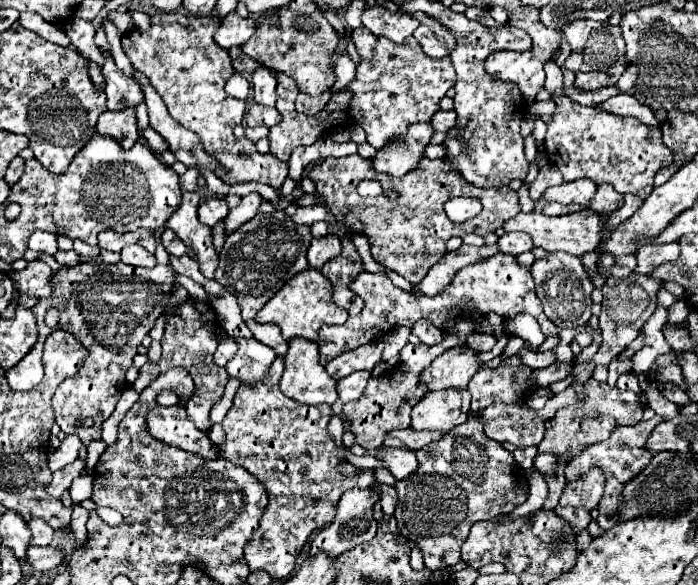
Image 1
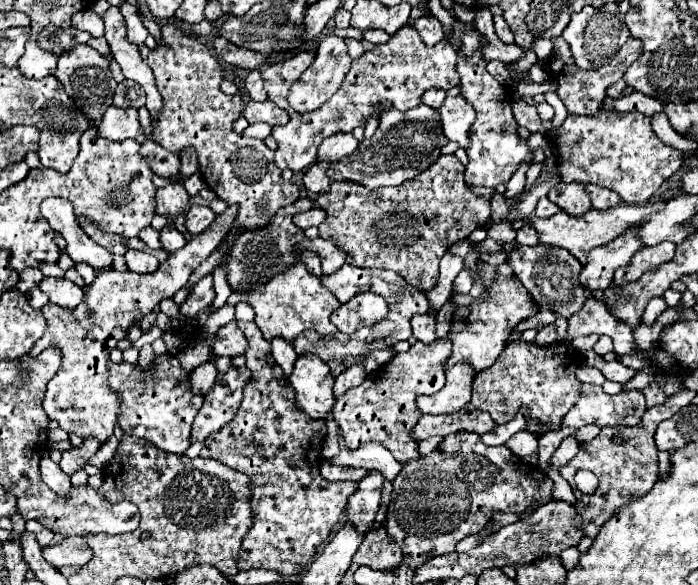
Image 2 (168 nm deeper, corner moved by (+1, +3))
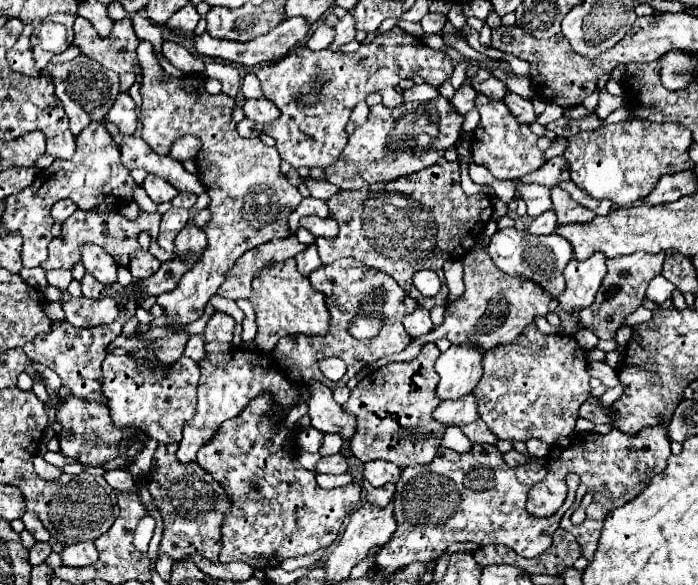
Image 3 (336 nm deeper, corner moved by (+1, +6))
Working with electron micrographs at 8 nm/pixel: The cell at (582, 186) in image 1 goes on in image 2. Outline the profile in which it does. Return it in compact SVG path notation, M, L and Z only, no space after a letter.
M558 183L550 189L548 199L574 217L582 217L586 211L592 209L588 193L584 193L584 185L580 183Z

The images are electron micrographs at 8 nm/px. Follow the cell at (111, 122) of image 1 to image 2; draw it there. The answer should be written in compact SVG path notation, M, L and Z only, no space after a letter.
M108 107L104 119L98 125L98 133L110 141L124 141L128 137L136 137L140 129L138 111L134 107Z

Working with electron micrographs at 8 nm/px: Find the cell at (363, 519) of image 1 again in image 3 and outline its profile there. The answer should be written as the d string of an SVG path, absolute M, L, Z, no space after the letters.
M372 460L364 464L364 478L374 486L380 488L386 482L398 482L400 478L400 468L392 462L384 462L384 460Z

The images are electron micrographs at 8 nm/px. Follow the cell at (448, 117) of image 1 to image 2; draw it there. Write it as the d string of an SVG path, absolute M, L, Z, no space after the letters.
M462 95L446 97L440 107L440 115L442 115L444 135L450 141L456 141L462 149L468 149L468 143L470 143L468 133L470 133L474 119L476 119L474 107L468 101L464 101Z

